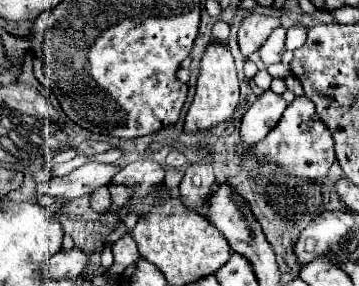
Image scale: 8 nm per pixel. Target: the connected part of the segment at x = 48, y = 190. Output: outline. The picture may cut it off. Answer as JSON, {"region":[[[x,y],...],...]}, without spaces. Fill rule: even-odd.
{"region":[[[87,162],[65,178],[49,178],[45,184],[39,184],[37,194],[49,194],[53,198],[63,196],[67,200],[81,198],[85,194],[91,194],[99,186],[107,186],[119,170],[121,166],[117,164]]]}

